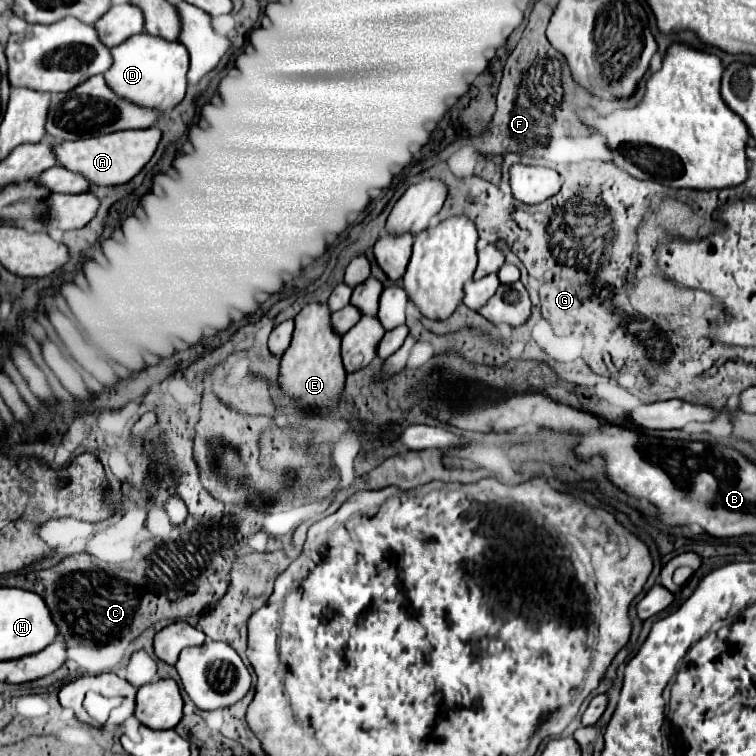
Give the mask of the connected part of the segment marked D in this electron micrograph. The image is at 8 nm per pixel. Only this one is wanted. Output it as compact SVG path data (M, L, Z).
M140 32L128 38L124 44L110 48L110 52L112 66L104 72L104 78L116 96L158 112L168 112L182 102L188 72L188 50L184 46L148 32Z

